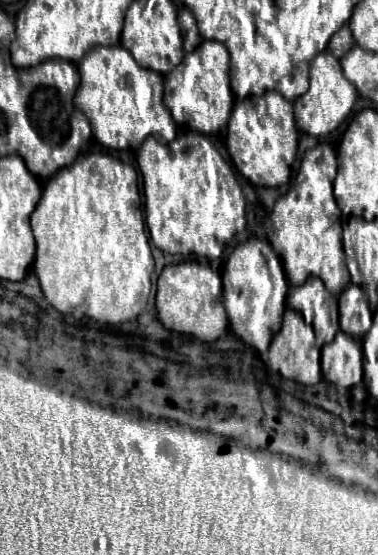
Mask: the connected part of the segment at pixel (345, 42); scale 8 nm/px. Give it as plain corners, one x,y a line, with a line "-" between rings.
345,24
337,34
333,34
333,38
329,40
327,50
329,50
335,58
341,58
341,56
345,56
351,48
353,48
353,36
351,36
349,26

